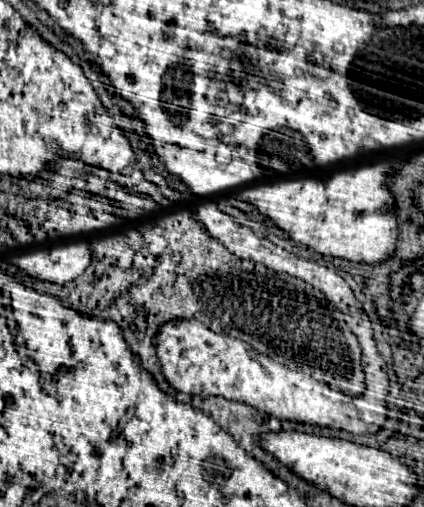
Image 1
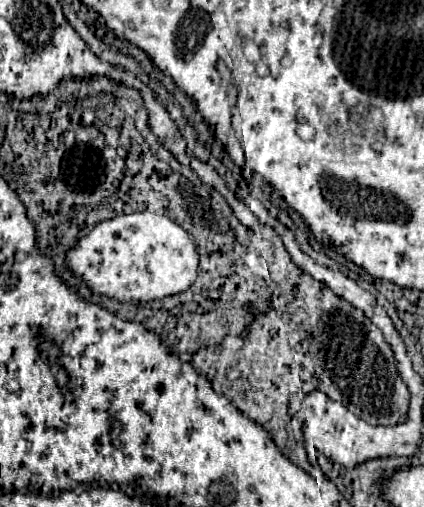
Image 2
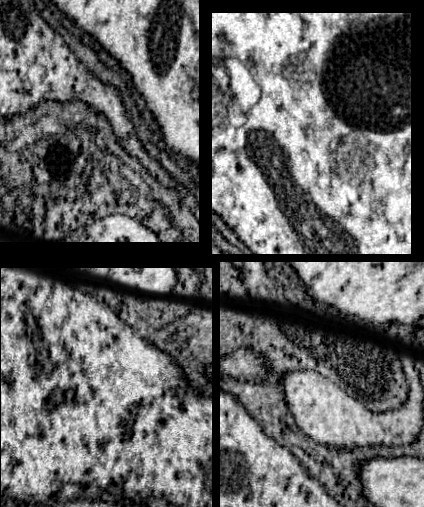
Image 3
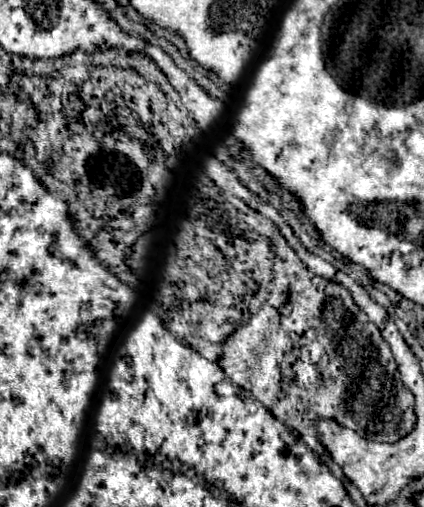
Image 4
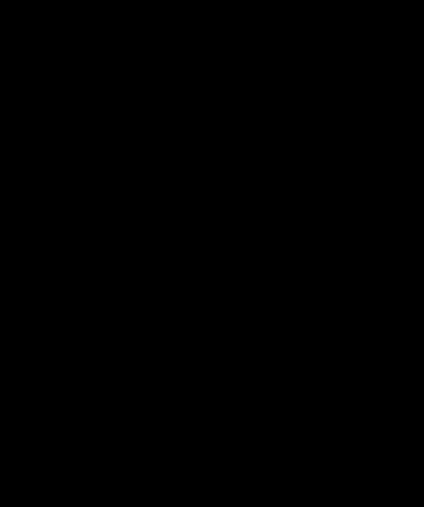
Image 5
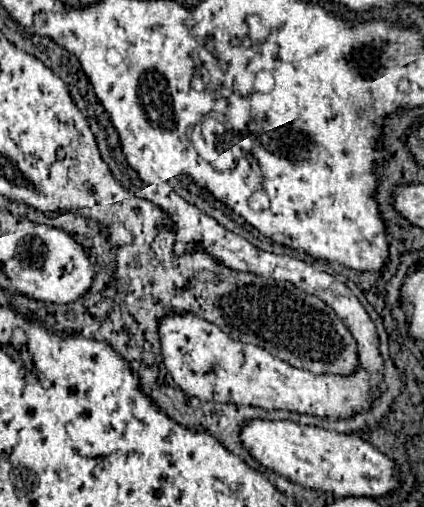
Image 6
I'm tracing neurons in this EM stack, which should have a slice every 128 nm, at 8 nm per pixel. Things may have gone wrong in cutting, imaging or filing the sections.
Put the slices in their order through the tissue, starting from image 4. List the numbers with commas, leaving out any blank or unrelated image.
4, 2, 3, 1, 6

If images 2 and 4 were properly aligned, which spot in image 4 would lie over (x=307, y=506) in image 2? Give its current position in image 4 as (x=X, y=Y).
(x=288, y=486)

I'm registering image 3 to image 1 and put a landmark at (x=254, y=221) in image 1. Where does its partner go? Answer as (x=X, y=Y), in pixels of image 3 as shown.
(x=259, y=273)

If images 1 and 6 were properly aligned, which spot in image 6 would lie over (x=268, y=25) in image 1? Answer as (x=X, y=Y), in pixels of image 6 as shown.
(x=249, y=18)

